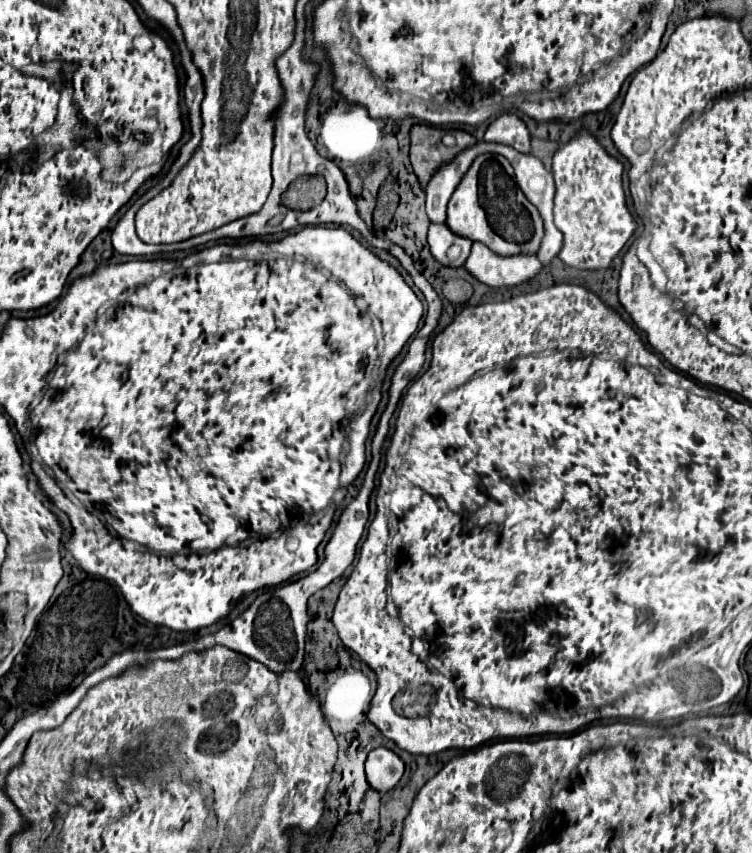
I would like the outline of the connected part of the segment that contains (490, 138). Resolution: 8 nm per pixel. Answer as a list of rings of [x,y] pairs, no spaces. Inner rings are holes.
[[[514,114],[498,116],[484,134],[486,142],[506,144],[518,152],[530,152],[530,132],[526,124]]]

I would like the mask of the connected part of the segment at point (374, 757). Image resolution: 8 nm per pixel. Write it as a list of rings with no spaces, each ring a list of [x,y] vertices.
[[[376,748],[368,754],[366,776],[368,776],[368,784],[376,792],[380,794],[390,792],[400,782],[402,772],[404,772],[404,762],[392,750]]]

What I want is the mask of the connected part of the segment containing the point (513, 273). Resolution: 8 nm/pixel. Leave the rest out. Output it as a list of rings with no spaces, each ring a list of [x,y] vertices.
[[[474,244],[472,254],[466,260],[466,270],[490,288],[520,286],[534,280],[540,268],[538,256],[512,256],[512,260],[504,260],[484,248],[484,244]]]

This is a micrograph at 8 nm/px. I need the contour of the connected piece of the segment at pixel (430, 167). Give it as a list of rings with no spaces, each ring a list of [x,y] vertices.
[[[416,124],[410,130],[410,138],[412,138],[410,160],[422,190],[444,164],[452,162],[454,156],[460,154],[460,150],[466,150],[468,146],[476,144],[476,138],[464,130],[456,130],[454,146],[446,146],[444,136],[446,136],[446,130],[430,128],[426,124]]]

